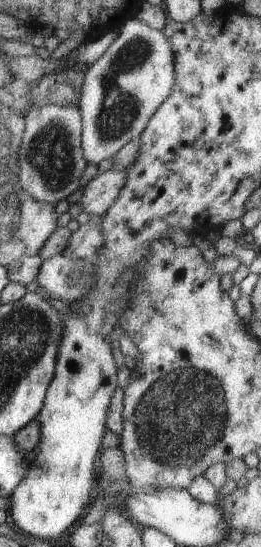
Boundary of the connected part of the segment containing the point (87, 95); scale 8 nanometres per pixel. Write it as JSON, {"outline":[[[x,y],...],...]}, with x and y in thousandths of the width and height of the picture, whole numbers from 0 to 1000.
{"outline":[[[521,31],[471,40],[456,49],[444,73],[322,133],[318,155],[307,163],[295,196],[314,218],[310,261],[322,289],[341,300],[372,303],[395,291],[429,287],[475,265],[536,250],[594,201],[663,166],[674,135],[667,108],[670,99],[659,82],[617,55],[556,46]]]}

